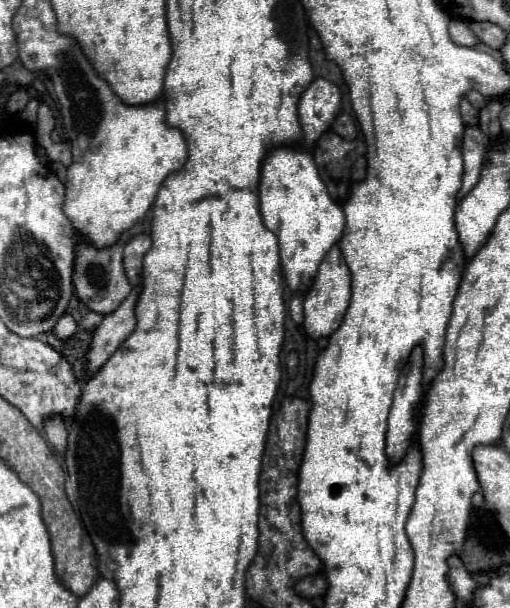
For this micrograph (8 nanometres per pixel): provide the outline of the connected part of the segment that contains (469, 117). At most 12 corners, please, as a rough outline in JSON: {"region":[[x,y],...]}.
{"region":[[467,100],[461,102],[461,116],[467,126],[479,124],[479,112]]}

